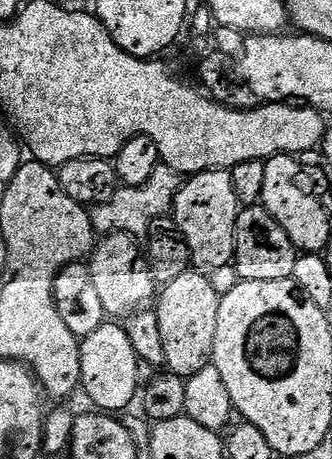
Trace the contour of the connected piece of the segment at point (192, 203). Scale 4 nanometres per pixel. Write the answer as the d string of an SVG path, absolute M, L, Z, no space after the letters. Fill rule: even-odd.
M210 169L188 176L173 198L173 216L191 252L196 270L210 271L232 264L235 259L235 228L241 204L230 172Z

